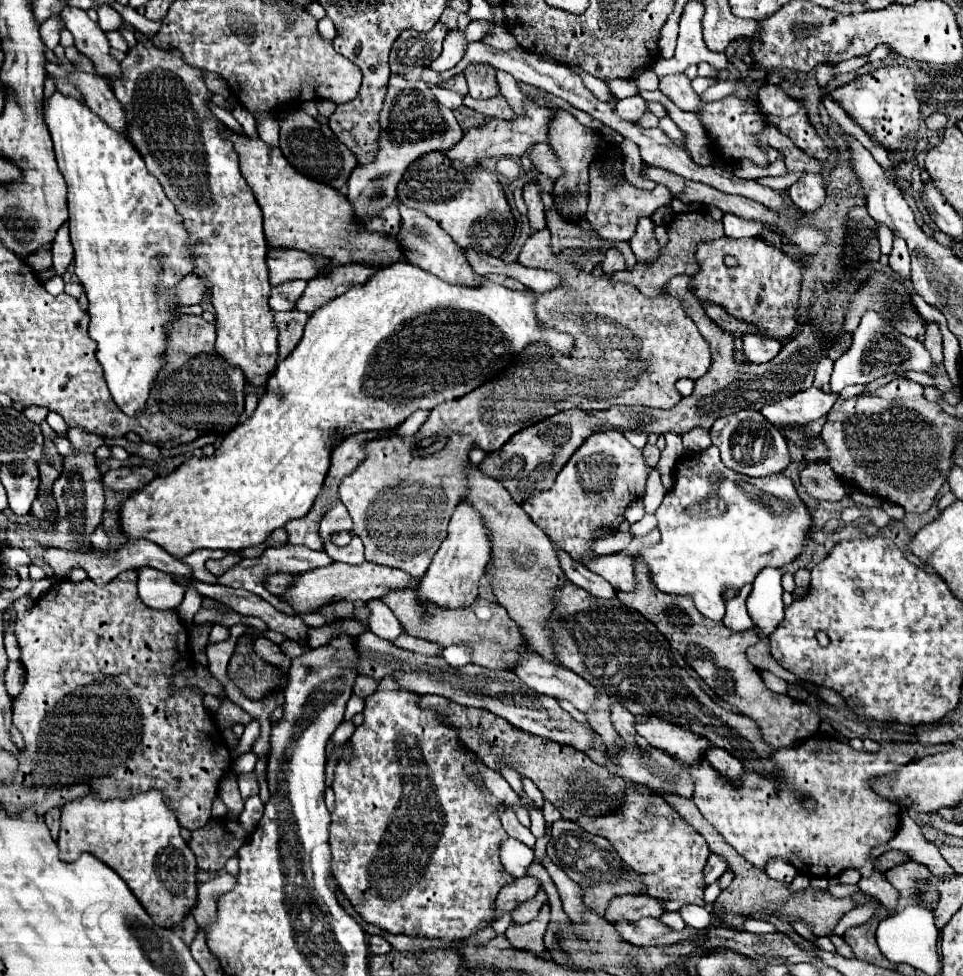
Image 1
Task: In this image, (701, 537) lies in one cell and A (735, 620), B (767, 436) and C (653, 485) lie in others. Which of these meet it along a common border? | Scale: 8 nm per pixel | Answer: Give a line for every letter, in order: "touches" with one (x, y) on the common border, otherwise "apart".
A: touches (725, 610)
B: touches (740, 472)
C: touches (661, 502)

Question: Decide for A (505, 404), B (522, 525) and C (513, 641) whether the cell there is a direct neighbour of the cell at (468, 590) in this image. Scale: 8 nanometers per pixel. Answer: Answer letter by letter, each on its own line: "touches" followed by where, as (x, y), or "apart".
A: touches (442, 541)
B: touches (483, 523)
C: touches (442, 607)

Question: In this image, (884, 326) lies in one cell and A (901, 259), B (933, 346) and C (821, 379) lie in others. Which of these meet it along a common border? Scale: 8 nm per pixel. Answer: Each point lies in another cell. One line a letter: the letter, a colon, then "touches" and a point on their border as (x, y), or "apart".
A: apart
B: touches (929, 353)
C: touches (831, 374)

